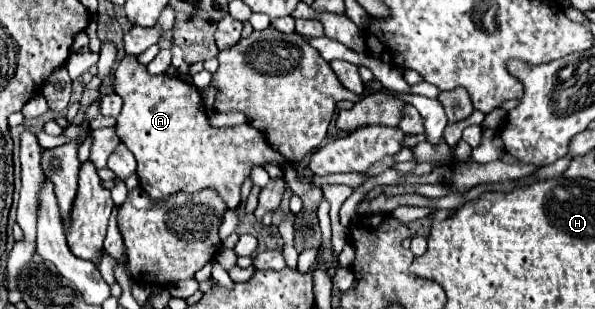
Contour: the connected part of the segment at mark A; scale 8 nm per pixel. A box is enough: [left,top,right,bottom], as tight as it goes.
[114,55,288,207]

